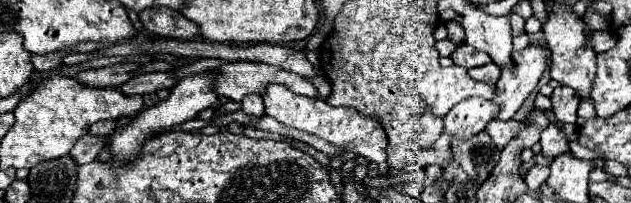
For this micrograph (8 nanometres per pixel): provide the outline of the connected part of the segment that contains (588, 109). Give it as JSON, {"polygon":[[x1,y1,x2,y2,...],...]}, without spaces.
{"polygon":[[586,96,585,98,581,98,578,111,578,117,588,119,592,116,596,116,596,110,592,101,591,96]]}

